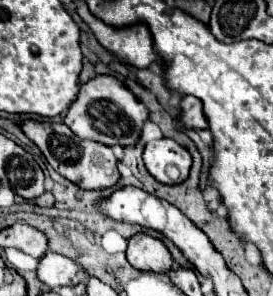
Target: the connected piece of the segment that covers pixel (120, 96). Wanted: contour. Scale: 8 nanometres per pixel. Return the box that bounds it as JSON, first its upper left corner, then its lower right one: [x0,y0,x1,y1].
[65,76,149,146]

